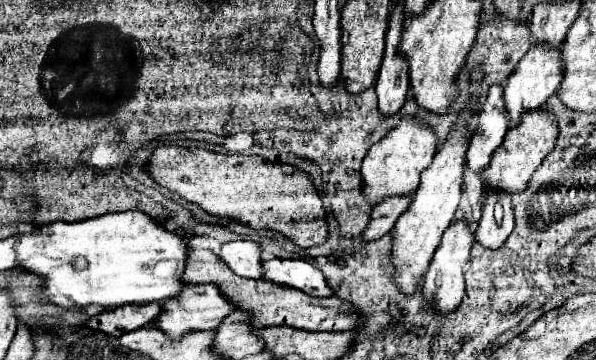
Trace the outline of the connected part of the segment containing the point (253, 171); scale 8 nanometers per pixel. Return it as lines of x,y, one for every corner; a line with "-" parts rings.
158,146
154,154
144,162
144,170
154,178
156,184
176,192
188,202
198,204
206,214
216,218
228,218
232,222
250,226
254,230
274,230
292,240
300,248
318,246
326,240
326,220
322,210
322,200
312,188
312,180
294,166
272,164
260,156
226,156
204,148
182,148
182,146

